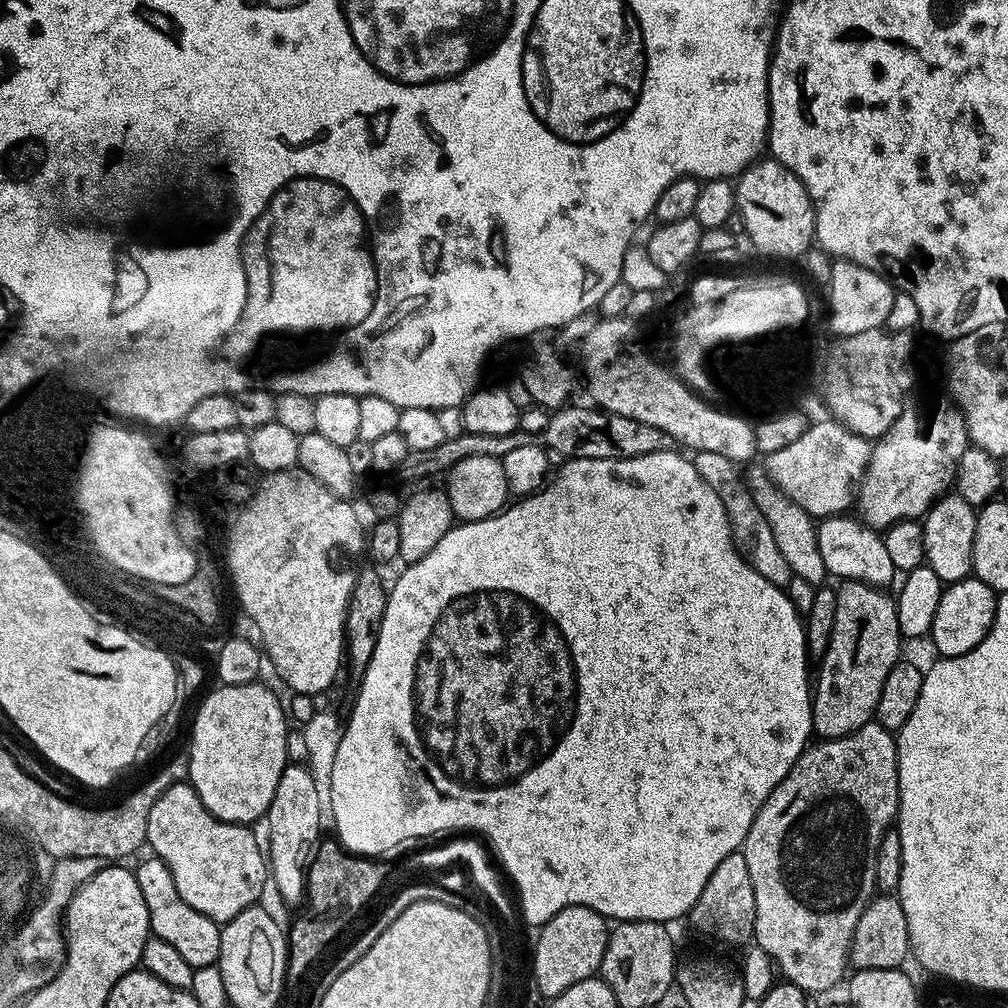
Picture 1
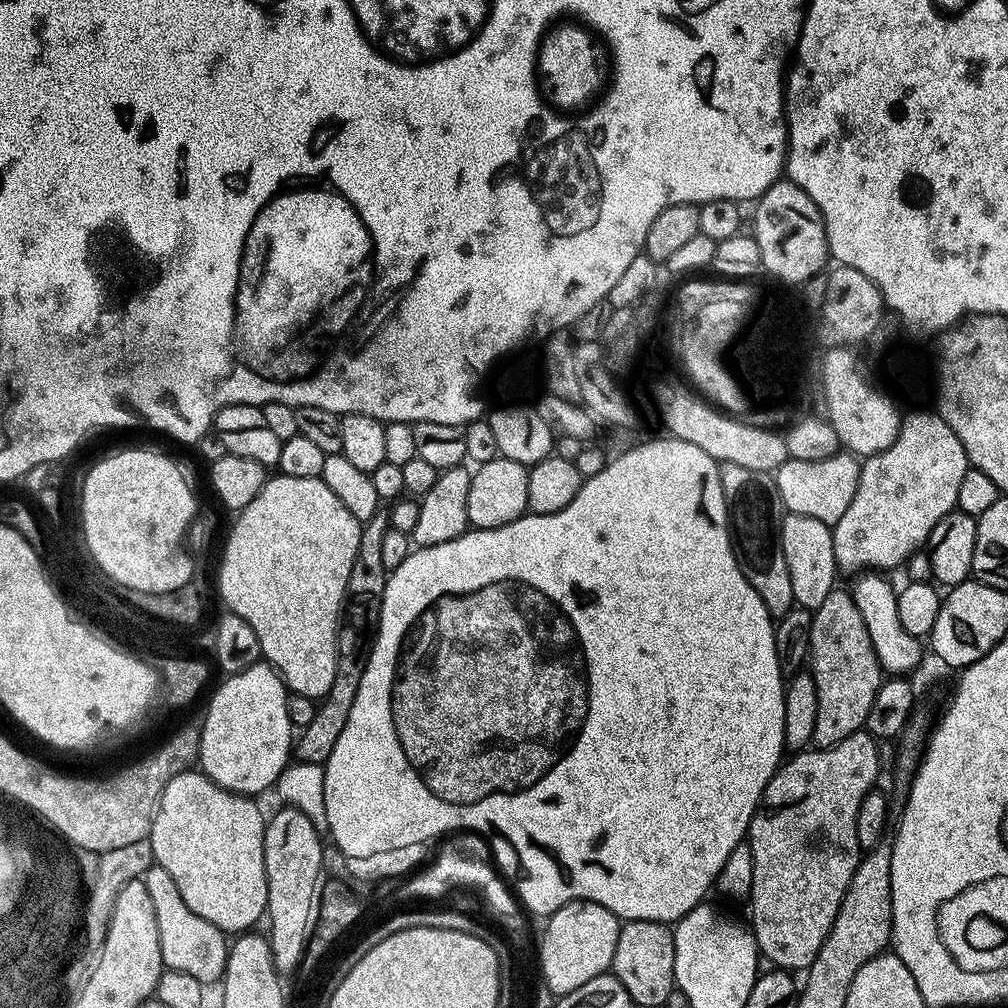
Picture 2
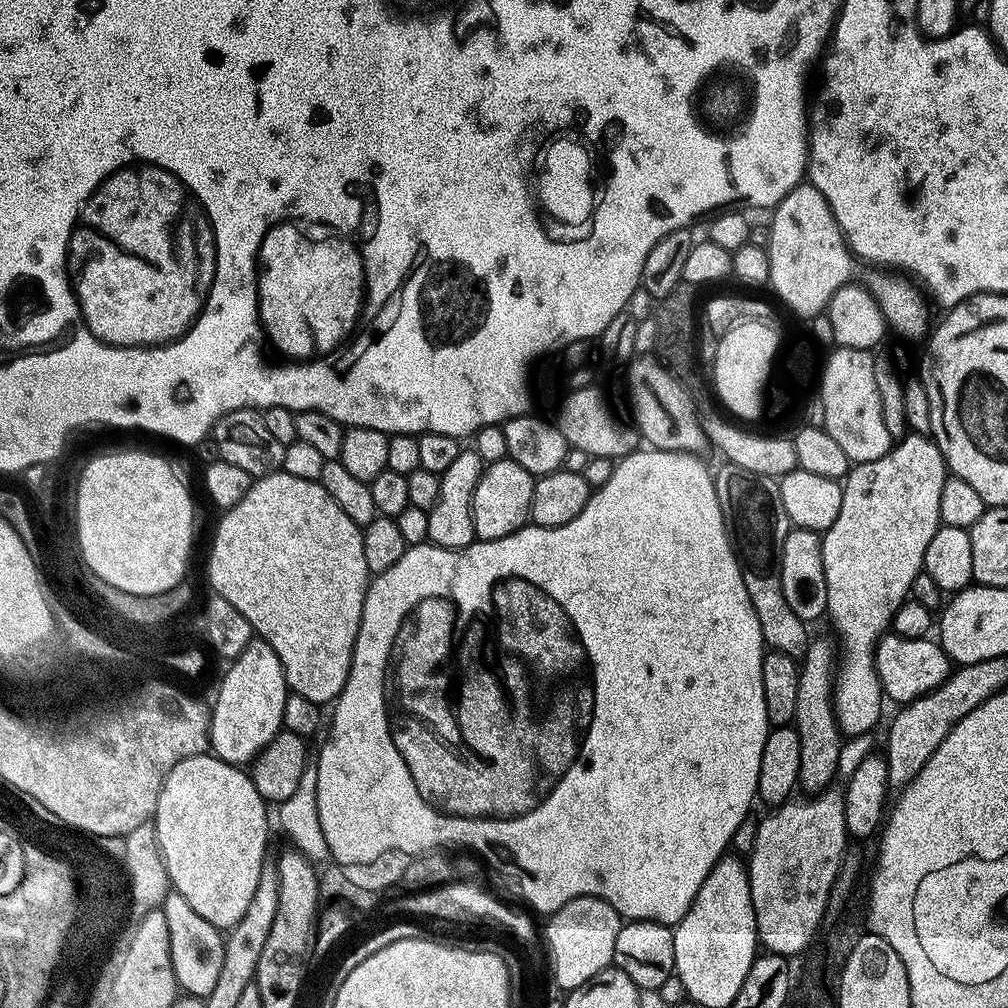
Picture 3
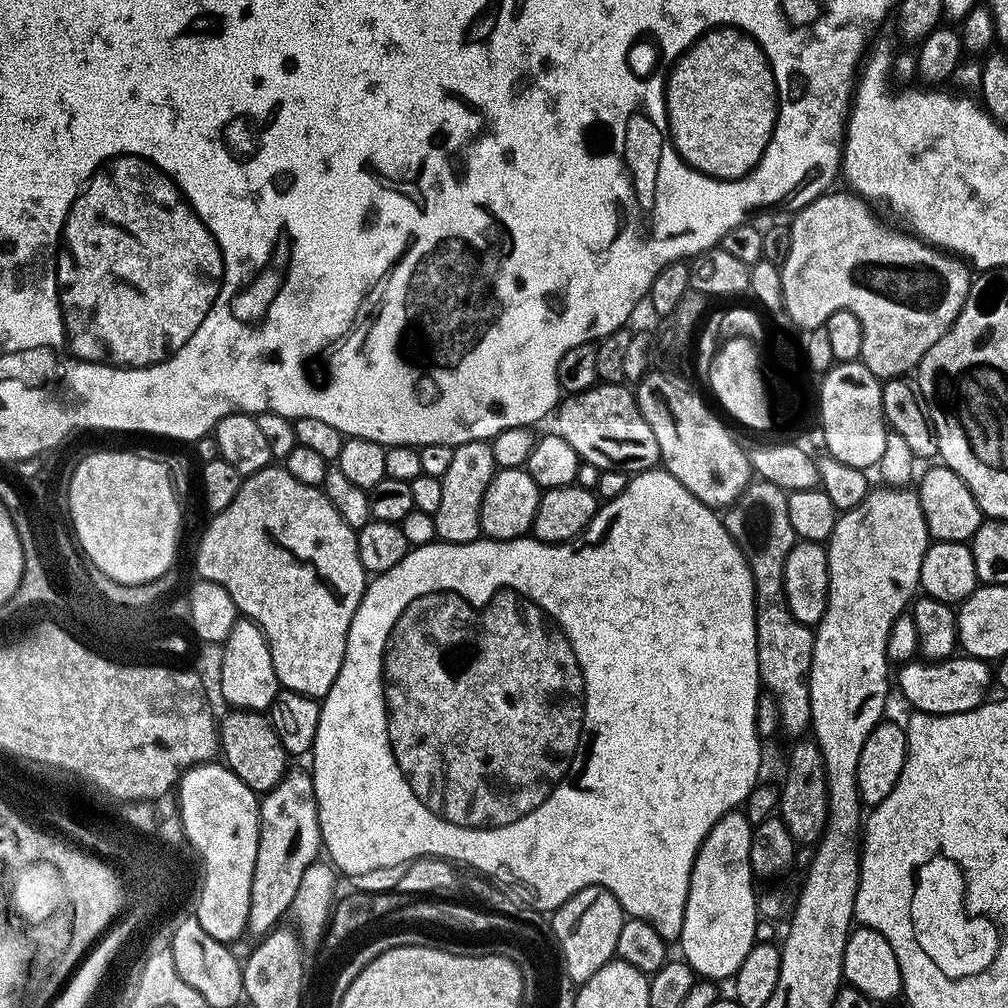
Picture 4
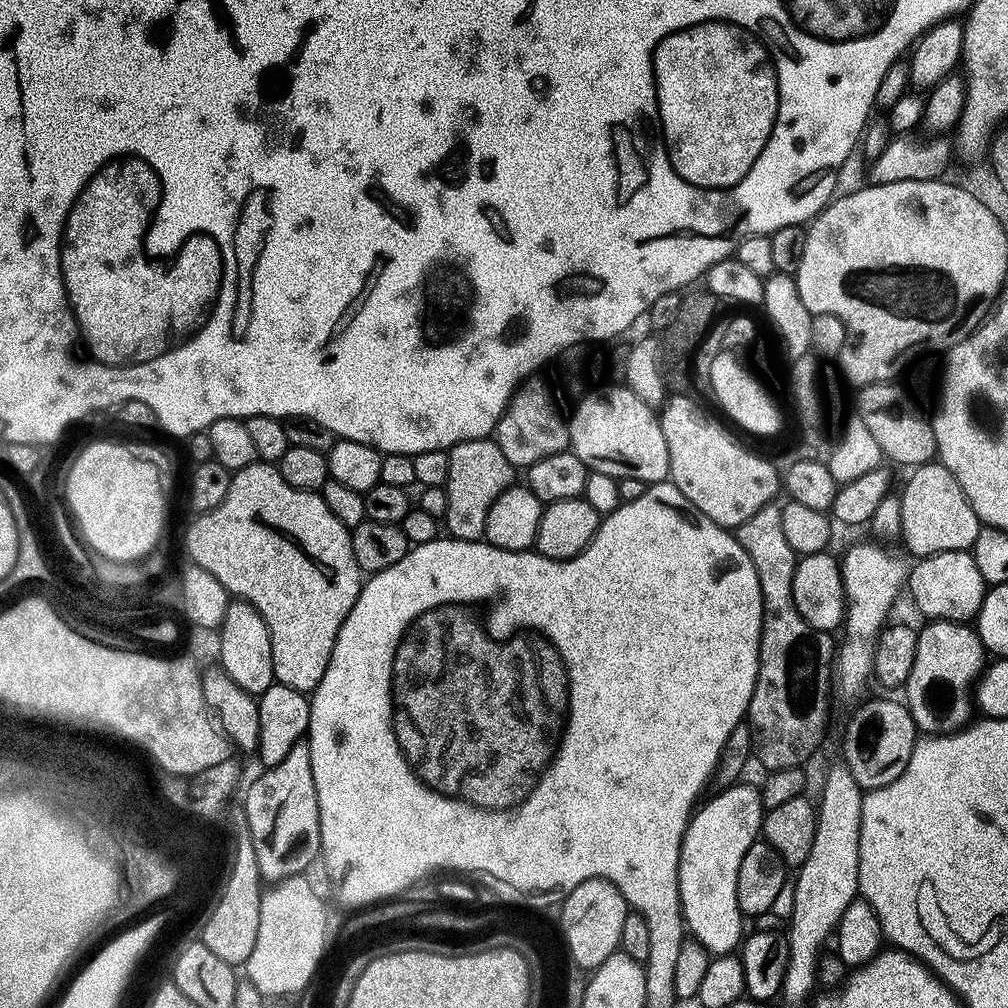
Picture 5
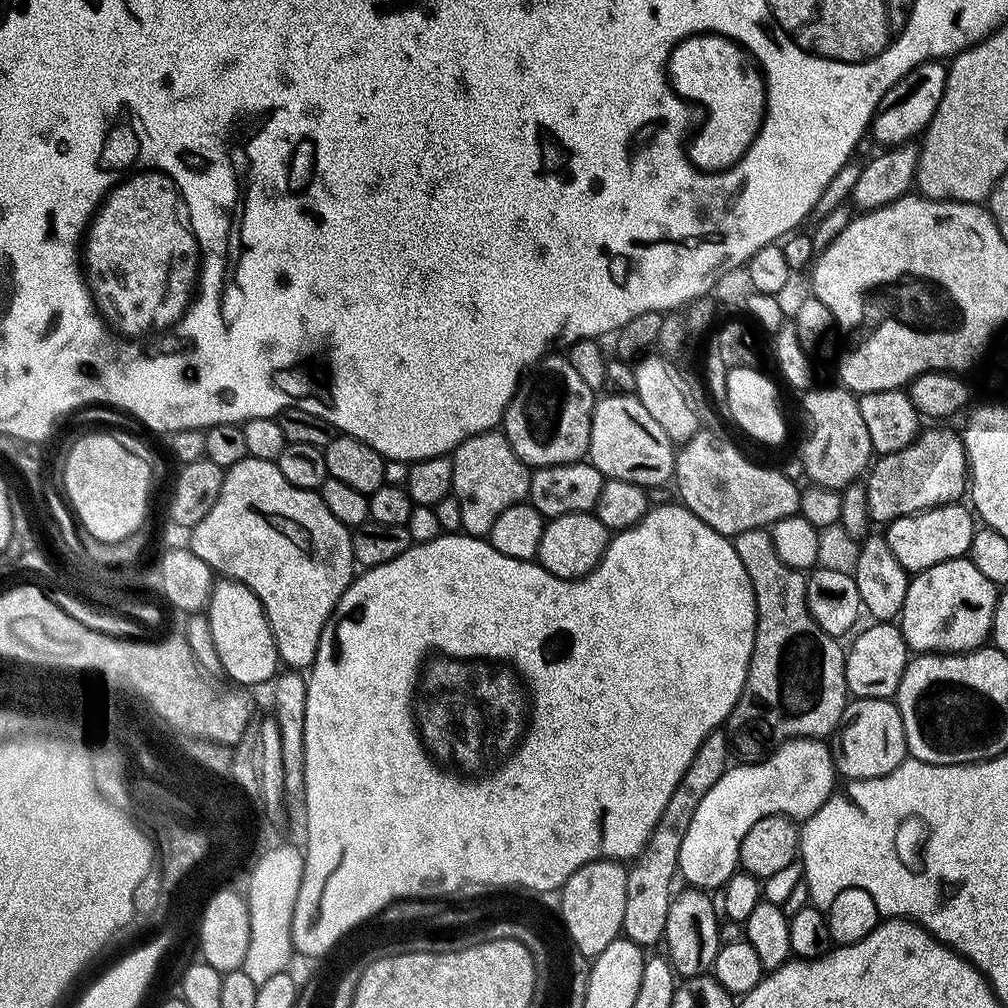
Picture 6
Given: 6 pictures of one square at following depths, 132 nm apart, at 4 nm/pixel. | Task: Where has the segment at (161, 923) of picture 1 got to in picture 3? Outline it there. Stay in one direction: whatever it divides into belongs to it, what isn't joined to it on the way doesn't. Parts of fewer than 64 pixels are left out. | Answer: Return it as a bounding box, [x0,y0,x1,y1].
[162,890,225,996]

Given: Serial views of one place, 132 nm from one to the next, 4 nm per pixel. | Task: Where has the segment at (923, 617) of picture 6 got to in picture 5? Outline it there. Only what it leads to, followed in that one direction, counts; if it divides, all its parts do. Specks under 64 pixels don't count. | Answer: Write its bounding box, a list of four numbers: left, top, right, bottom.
[906,551,986,621]

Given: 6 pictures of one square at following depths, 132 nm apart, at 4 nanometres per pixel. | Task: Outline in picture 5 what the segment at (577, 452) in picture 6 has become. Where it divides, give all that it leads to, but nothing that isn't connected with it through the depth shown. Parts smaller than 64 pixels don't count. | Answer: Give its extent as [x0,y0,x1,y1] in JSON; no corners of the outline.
[494,392,569,466]

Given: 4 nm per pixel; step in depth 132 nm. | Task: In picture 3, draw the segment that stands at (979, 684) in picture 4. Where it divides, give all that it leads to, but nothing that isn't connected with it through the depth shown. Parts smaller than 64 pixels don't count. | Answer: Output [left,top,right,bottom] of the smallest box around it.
[876,634,953,705]

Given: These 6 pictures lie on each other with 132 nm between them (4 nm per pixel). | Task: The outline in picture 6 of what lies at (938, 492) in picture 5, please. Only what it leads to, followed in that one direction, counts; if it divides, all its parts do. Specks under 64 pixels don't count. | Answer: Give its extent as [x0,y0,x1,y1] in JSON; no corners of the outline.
[882,502,978,573]

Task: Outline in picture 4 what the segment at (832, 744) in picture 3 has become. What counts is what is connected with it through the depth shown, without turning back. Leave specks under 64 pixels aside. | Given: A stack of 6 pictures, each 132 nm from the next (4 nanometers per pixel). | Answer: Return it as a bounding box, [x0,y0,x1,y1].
[779,738,828,845]

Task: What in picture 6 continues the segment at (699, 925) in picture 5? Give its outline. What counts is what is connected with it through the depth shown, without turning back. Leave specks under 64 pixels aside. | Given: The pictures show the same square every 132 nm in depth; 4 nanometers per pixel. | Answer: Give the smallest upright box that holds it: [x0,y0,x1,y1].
[678,738,838,890]

